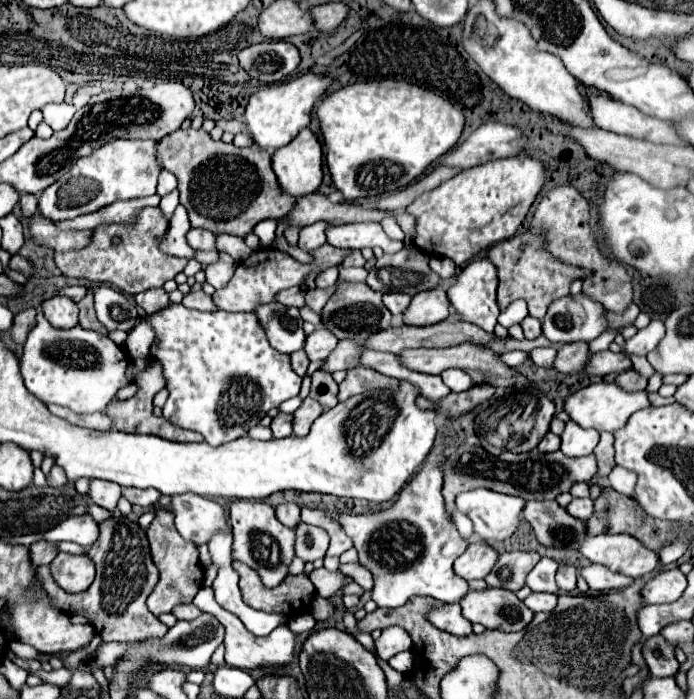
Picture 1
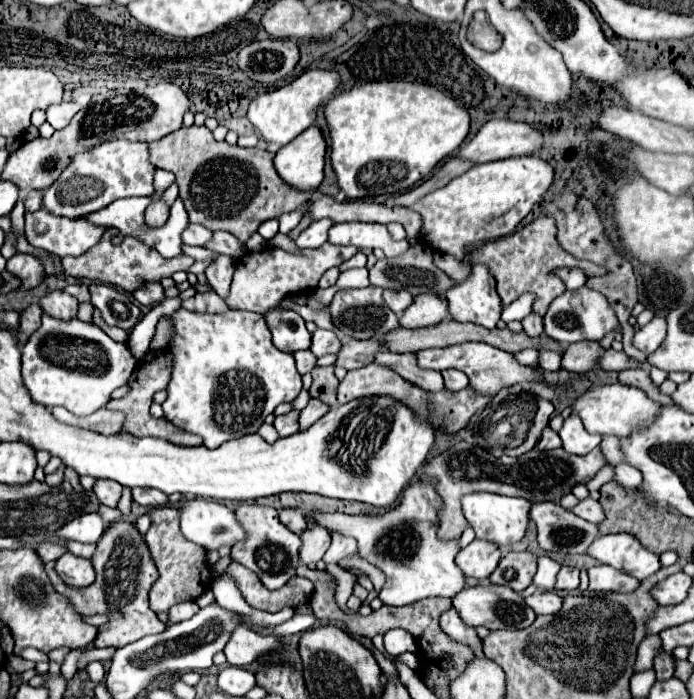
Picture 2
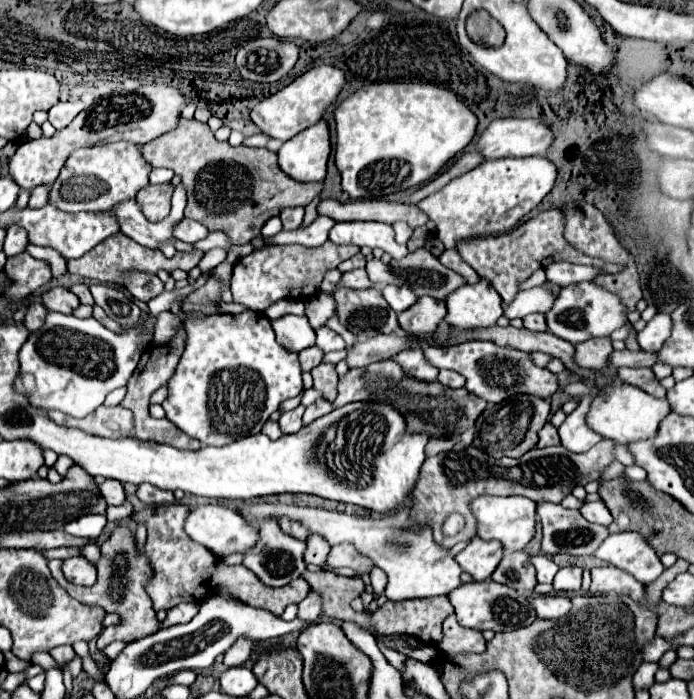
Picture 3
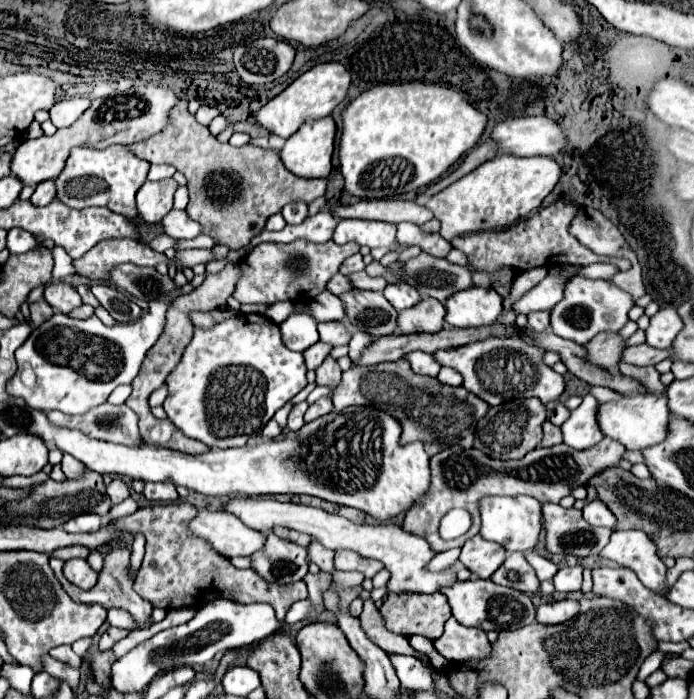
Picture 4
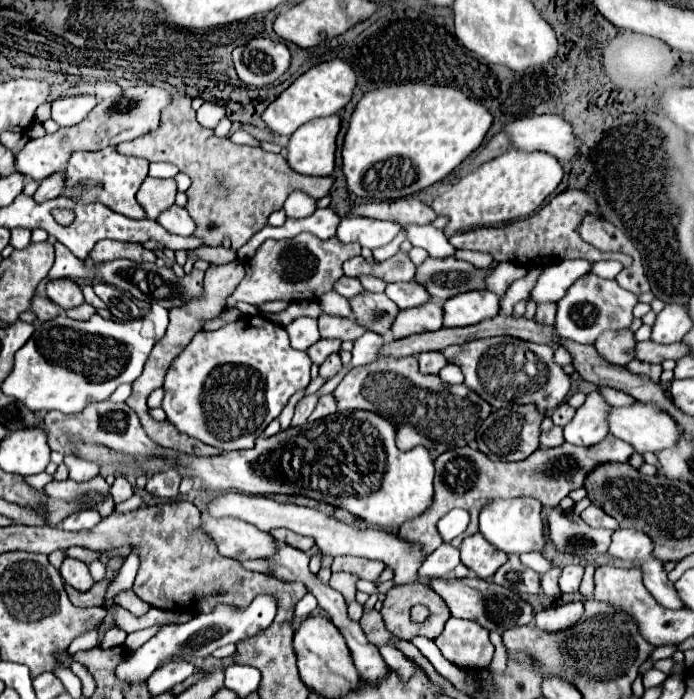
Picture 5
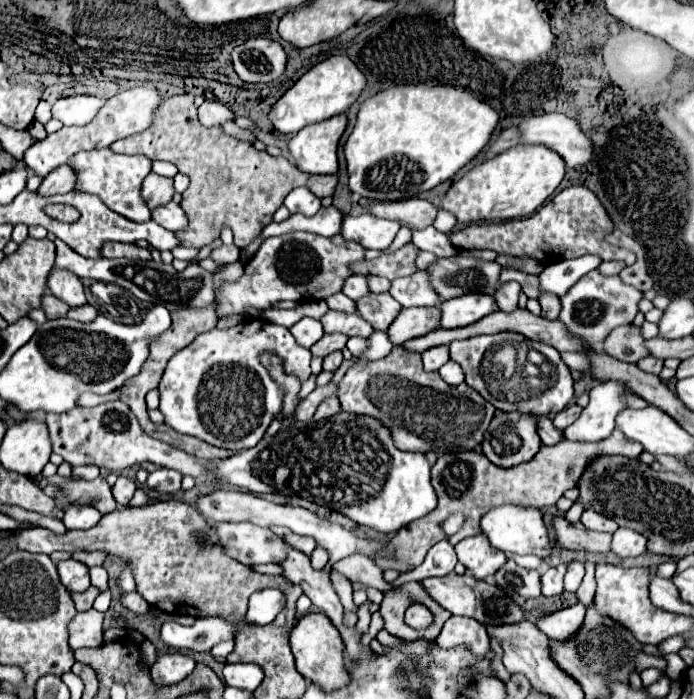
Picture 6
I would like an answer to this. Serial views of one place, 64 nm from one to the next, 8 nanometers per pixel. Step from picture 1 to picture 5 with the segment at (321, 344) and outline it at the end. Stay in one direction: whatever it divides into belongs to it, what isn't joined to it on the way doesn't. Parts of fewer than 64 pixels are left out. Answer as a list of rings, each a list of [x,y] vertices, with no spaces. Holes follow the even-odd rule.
[[[322,314],[322,316],[318,318],[318,324],[320,324],[320,334],[322,334],[322,338],[356,340],[356,338],[360,338],[364,332],[368,332],[368,328],[356,324],[356,320],[340,318],[340,316],[330,316],[330,314]]]

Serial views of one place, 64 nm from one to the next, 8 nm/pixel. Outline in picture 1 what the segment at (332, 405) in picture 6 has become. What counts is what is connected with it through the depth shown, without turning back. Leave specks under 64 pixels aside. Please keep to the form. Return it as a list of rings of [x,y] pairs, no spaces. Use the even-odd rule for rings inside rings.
[[[306,398],[304,404],[294,412],[294,434],[296,436],[304,436],[310,432],[310,426],[312,422],[324,412],[324,408],[312,400],[312,398]]]

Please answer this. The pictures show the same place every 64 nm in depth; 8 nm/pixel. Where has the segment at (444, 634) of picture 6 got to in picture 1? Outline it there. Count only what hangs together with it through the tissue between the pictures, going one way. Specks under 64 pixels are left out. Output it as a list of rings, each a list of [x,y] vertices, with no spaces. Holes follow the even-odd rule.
[[[446,604],[446,606],[434,608],[428,618],[436,628],[440,628],[444,632],[450,632],[454,636],[472,634],[472,624],[468,624],[468,620],[460,614],[458,604]]]

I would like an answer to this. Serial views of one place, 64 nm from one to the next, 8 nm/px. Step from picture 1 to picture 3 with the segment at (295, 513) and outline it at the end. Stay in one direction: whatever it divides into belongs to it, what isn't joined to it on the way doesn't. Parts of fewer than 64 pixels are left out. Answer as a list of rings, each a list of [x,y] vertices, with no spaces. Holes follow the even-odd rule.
[[[282,522],[280,528],[282,528],[284,532],[288,532],[290,536],[298,538],[298,540],[306,540],[306,538],[310,536],[308,528],[304,528],[304,526],[300,526],[300,524],[294,524],[294,522]]]

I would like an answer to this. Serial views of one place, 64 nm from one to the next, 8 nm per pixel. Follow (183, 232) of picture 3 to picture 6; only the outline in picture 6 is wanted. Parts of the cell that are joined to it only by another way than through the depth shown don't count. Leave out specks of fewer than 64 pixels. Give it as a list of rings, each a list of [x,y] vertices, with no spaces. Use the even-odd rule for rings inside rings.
[[[168,202],[168,204],[164,204],[164,206],[154,208],[154,210],[152,210],[152,220],[154,220],[156,224],[160,224],[162,228],[172,230],[172,232],[182,230],[182,228],[186,228],[186,224],[188,224],[188,218],[186,218],[184,210],[182,210],[176,202]]]

